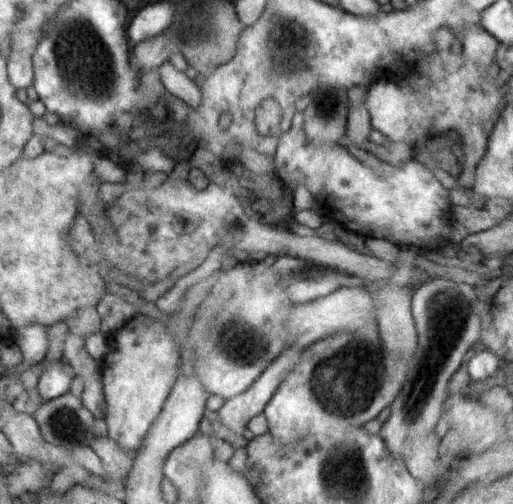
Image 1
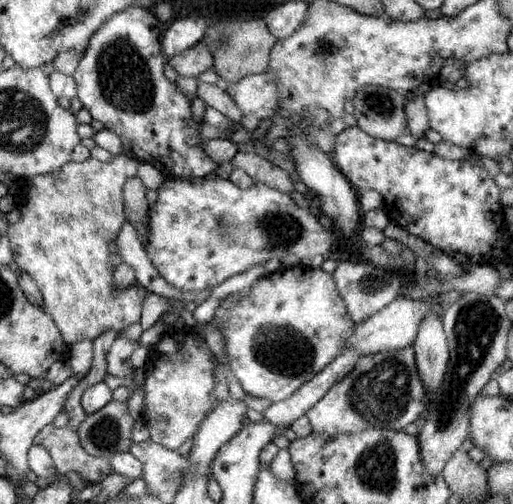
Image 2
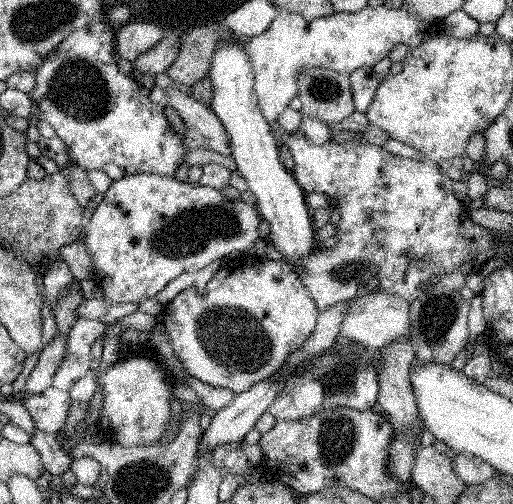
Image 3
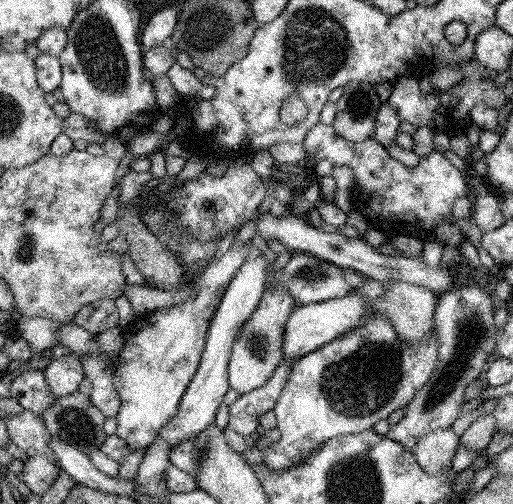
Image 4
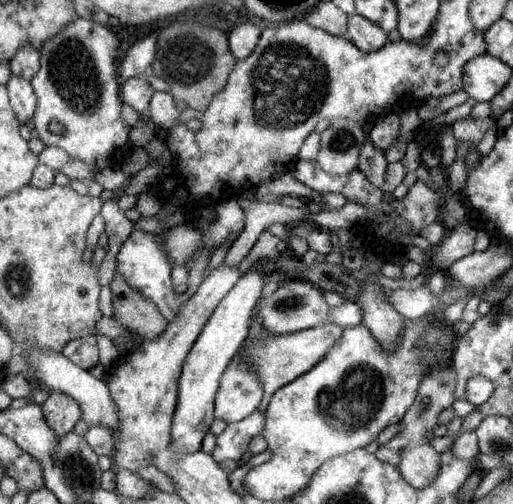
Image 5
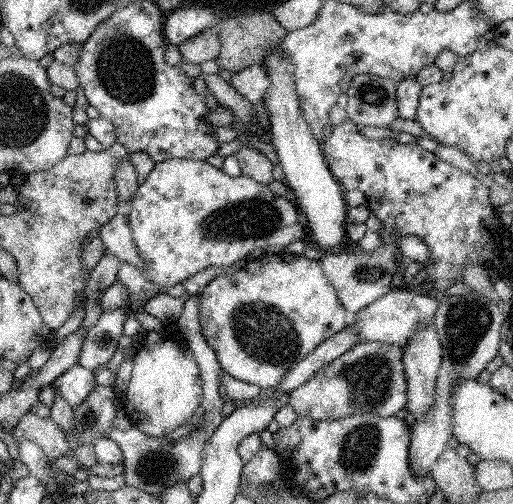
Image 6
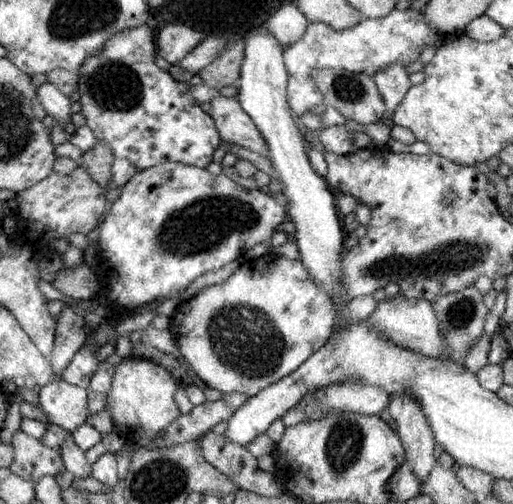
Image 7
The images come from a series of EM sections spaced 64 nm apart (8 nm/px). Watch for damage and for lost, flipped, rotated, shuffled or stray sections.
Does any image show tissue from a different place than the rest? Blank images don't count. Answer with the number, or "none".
none

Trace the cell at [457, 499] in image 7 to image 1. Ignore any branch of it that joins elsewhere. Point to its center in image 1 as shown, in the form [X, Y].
[423, 461]

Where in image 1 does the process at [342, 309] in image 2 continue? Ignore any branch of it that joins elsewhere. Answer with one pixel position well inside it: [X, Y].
[233, 346]

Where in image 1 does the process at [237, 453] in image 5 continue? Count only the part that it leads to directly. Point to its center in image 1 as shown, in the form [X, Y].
[234, 415]

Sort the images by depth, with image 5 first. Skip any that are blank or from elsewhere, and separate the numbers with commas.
5, 4, 1, 2, 6, 3, 7

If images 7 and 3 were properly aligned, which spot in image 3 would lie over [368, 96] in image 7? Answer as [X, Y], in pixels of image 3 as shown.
[340, 90]

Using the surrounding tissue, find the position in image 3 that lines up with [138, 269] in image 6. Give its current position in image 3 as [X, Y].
[106, 286]

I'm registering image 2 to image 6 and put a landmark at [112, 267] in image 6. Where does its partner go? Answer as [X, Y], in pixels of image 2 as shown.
[124, 282]

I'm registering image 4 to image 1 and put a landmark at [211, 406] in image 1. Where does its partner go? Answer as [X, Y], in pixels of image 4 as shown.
[228, 399]

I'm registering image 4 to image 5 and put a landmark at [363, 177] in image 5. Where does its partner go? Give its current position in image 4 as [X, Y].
[378, 148]

